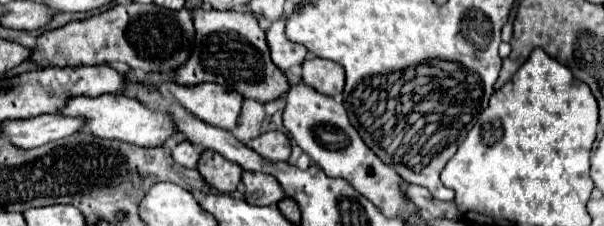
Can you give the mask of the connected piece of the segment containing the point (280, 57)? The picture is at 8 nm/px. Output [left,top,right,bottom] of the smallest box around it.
[266,18,308,70]

